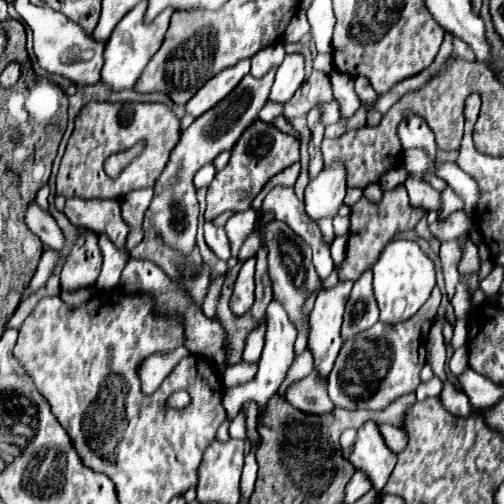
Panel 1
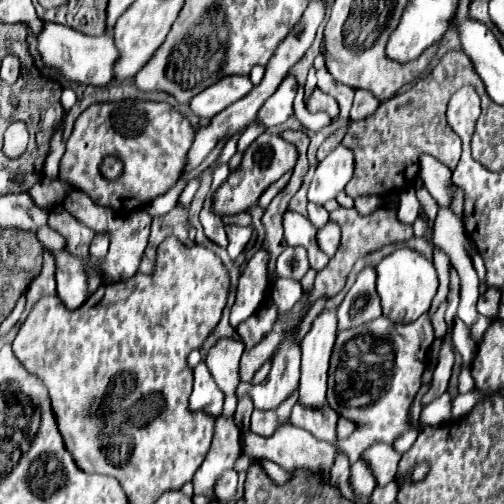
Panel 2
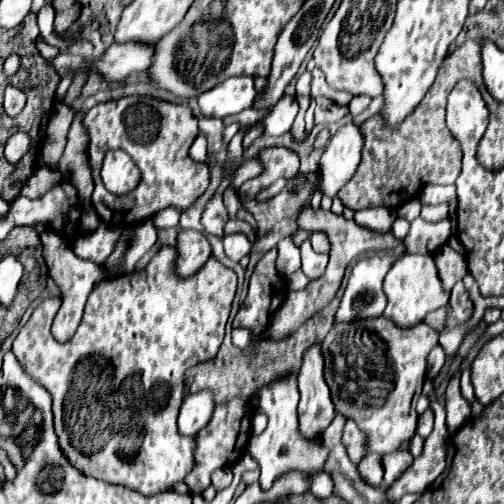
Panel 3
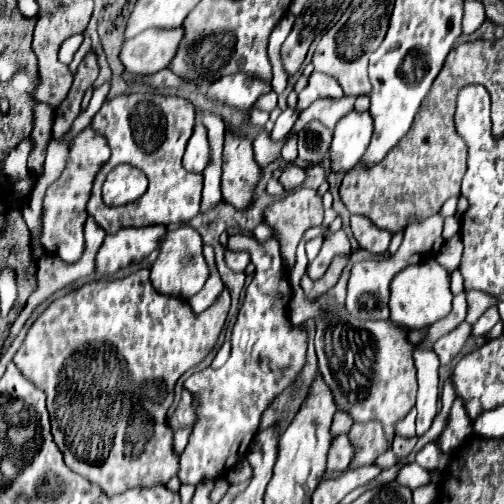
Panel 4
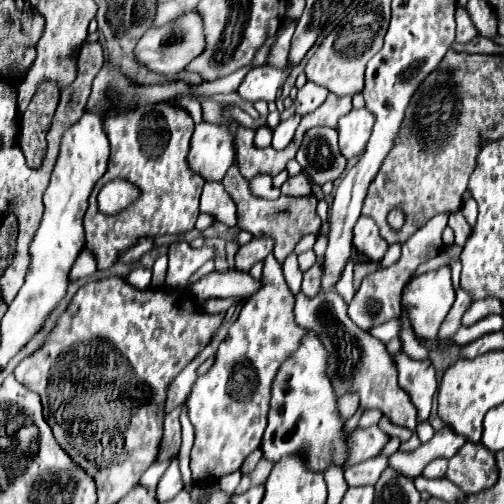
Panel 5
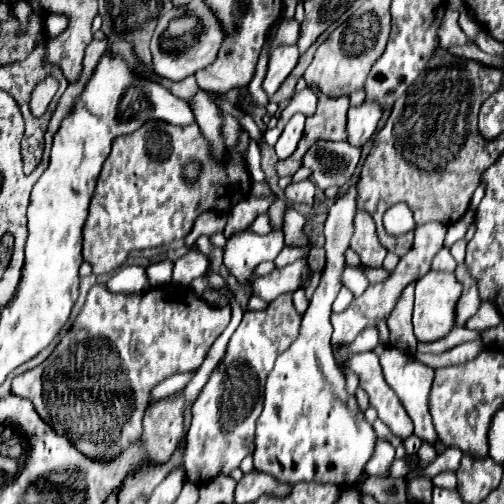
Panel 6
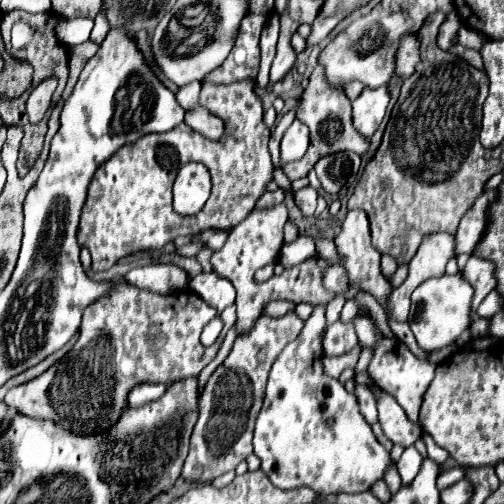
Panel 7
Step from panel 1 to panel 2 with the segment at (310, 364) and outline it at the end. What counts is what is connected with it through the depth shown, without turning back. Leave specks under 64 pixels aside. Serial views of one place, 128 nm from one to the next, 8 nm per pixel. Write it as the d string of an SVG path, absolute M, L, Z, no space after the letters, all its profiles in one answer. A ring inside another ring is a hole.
M298 390L292 392L292 398L290 400L284 400L280 408L274 408L270 412L264 412L264 410L254 410L252 414L252 424L250 424L250 430L260 434L260 436L272 436L276 432L278 426L284 424L284 420L288 420L290 416L290 410L292 410L292 404L298 400Z

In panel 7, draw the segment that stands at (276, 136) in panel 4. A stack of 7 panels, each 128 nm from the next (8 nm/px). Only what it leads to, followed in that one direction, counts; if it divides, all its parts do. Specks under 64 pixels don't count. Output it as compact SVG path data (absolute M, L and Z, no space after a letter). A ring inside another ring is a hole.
M294 120L292 126L286 130L282 142L280 142L280 162L288 164L294 160L300 160L308 148L308 126L300 120Z

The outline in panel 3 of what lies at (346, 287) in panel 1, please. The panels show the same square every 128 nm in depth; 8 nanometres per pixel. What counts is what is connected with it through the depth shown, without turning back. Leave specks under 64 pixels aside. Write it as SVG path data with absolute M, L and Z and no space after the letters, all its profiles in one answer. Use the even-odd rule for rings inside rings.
M320 342L312 344L304 352L302 368L298 374L298 388L300 388L298 404L300 432L308 440L316 440L320 432L336 416L334 404L330 400L330 390L324 382L324 356Z

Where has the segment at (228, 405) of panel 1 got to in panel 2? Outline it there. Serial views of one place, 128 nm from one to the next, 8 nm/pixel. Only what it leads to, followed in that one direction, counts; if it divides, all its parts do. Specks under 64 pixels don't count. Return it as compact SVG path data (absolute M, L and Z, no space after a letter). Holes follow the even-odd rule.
M279 278L274 282L270 296L272 296L272 302L274 302L278 314L284 316L284 314L288 314L288 312L294 308L294 304L300 300L302 287L296 280ZM286 332L284 340L272 354L272 368L264 382L250 384L240 382L236 388L236 398L247 394L254 406L260 410L276 408L284 398L292 394L300 378L300 344L296 344L294 334ZM200 362L194 370L194 390L190 396L190 408L204 410L212 416L220 416L222 404L224 404L224 392L214 384L208 368L204 362Z

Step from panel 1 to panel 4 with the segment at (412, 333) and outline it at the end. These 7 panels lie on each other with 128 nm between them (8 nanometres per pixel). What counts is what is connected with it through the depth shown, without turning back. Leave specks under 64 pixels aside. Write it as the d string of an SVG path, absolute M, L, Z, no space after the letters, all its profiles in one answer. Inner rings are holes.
M302 290L294 292L292 298L292 316L294 322L304 322L308 318L316 320L316 354L318 368L324 382L330 386L334 402L338 408L354 416L354 422L378 420L384 426L384 434L392 444L396 438L396 424L406 418L406 414L416 404L416 366L414 350L426 348L432 350L436 340L450 330L454 330L466 318L466 298L464 292L456 294L452 300L452 310L446 318L430 326L426 338L418 344L408 340L408 334L400 330L390 320L356 320L346 316L342 304L322 296L314 302L306 300Z

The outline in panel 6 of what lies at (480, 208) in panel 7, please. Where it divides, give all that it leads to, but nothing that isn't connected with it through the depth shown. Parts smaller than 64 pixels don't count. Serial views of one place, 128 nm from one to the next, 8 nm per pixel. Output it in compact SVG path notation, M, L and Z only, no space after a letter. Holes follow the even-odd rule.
M466 212L456 224L448 226L448 234L446 234L446 242L444 244L450 248L456 240L460 240L466 234L466 228L468 228L470 222L472 222L472 212Z

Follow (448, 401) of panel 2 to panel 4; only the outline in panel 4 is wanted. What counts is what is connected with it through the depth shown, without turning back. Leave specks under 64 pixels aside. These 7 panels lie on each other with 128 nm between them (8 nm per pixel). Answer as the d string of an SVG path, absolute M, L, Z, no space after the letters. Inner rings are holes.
M416 348L413 354L418 382L416 434L422 436L432 426L432 420L436 416L436 402L438 402L439 393L438 369L440 362L436 353L432 350Z

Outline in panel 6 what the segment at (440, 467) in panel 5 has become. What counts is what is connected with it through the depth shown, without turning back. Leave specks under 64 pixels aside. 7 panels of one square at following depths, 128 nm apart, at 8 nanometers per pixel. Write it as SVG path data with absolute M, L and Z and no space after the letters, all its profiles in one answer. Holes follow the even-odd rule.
M440 472L432 478L432 482L440 488L456 488L456 476L454 472Z

